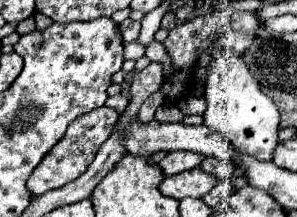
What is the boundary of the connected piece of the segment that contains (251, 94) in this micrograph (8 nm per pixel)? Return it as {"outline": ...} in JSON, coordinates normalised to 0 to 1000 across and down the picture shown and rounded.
{"outline":[[[774,226],[727,244],[700,327],[687,456],[700,475],[687,512],[687,576],[721,594],[727,613],[747,613],[788,668],[795,724],[781,733],[788,760],[781,862],[815,871],[835,853],[828,797],[815,797],[815,714],[916,742],[916,705],[936,668],[936,567],[943,567],[936,502],[923,465],[909,465],[875,419],[875,392],[842,346],[835,300],[808,263],[795,263]]]}

